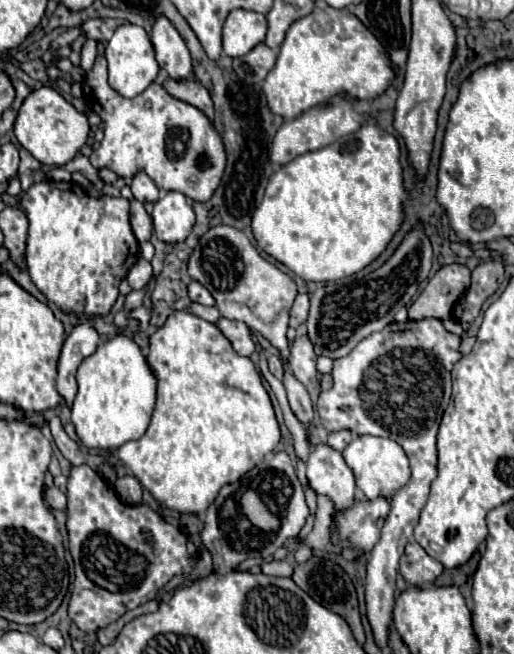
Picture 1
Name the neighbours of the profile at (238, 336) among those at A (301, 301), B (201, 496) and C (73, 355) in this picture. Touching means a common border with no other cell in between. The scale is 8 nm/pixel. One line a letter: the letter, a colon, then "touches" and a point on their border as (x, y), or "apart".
A: apart
B: touches (230, 343)
C: apart

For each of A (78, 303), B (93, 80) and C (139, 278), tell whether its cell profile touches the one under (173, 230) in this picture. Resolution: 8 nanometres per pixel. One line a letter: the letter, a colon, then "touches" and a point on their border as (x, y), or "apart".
A: apart
B: touches (180, 192)
C: apart

